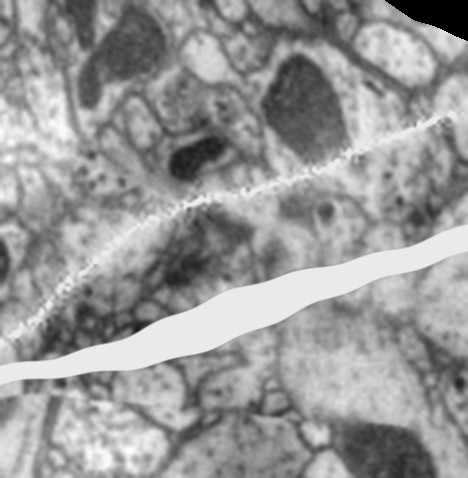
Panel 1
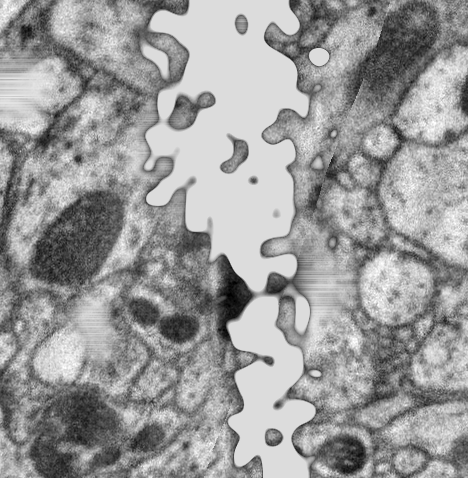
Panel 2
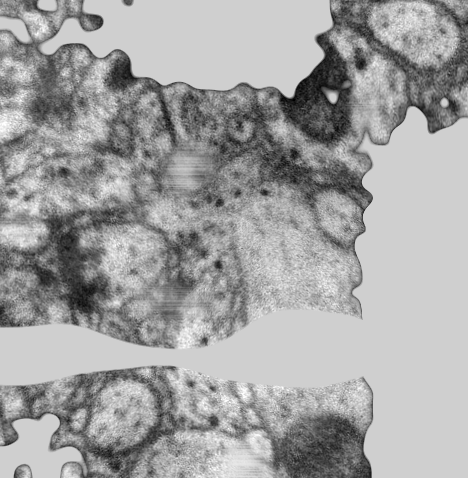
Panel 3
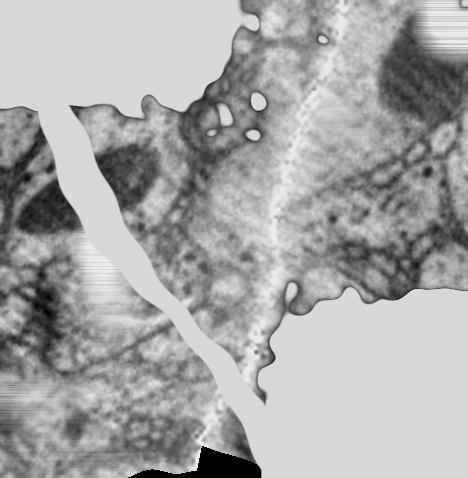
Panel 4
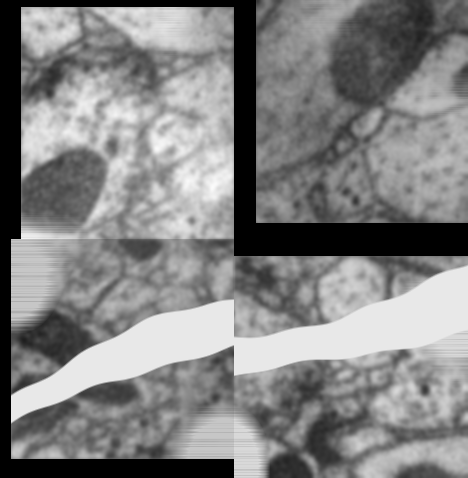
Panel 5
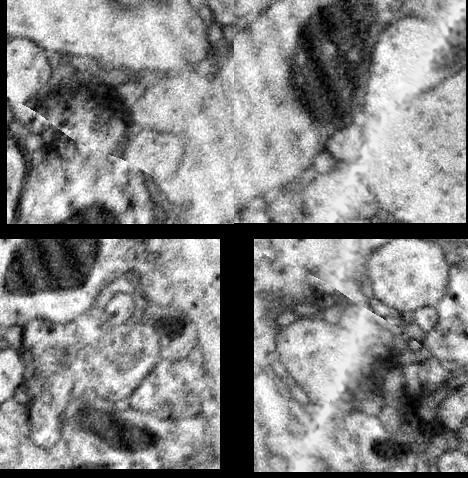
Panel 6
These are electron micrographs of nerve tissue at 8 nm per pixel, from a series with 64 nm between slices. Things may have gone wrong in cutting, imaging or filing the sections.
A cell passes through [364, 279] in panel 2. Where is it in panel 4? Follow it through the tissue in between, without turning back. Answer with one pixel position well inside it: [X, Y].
[459, 277]

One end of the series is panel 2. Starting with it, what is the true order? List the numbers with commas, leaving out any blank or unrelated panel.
2, 1, 5, 6, 3, 4

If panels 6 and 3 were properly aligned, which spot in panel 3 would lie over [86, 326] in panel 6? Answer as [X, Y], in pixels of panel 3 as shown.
[240, 92]

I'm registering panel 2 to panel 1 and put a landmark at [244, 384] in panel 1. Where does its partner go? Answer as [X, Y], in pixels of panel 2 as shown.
[356, 206]

